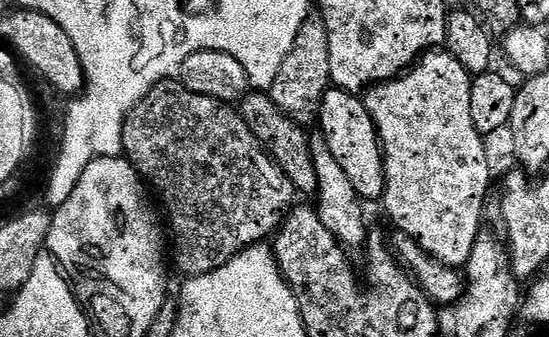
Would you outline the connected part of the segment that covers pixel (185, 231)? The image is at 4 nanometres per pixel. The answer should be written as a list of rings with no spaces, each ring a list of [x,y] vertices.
[[[173,78],[159,84],[137,104],[130,122],[124,126],[124,152],[153,189],[161,188],[160,196],[172,219],[170,240],[176,243],[174,268],[185,272],[183,275],[188,278],[210,274],[240,252],[267,241],[264,239],[268,235],[269,239],[284,223],[294,204],[292,195],[298,192],[255,131],[246,132],[242,123],[236,126],[236,134],[226,130],[226,122],[234,122],[236,112],[231,103],[198,94]]]

